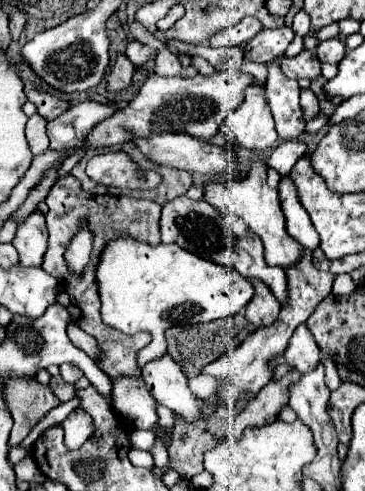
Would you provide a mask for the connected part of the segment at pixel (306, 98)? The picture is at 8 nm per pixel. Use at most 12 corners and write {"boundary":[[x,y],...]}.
{"boundary":[[311,89],[301,91],[305,121],[319,115],[319,99]]}

